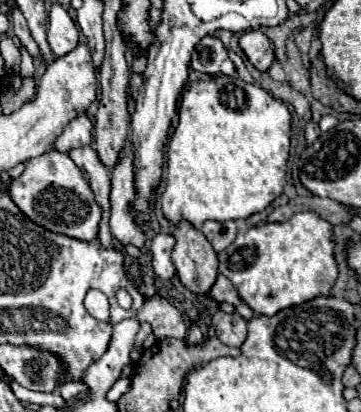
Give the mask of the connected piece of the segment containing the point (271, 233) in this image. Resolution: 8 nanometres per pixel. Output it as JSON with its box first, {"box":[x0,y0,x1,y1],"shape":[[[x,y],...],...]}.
{"box":[219,211,337,317],"shape":[[[301,211],[291,215],[291,219],[283,223],[263,223],[259,227],[251,227],[247,233],[239,233],[237,239],[225,251],[219,253],[219,273],[231,279],[241,299],[257,315],[271,317],[281,309],[331,293],[331,287],[335,285],[337,279],[337,261],[333,249],[335,249],[333,225],[315,215],[313,211]]]}

